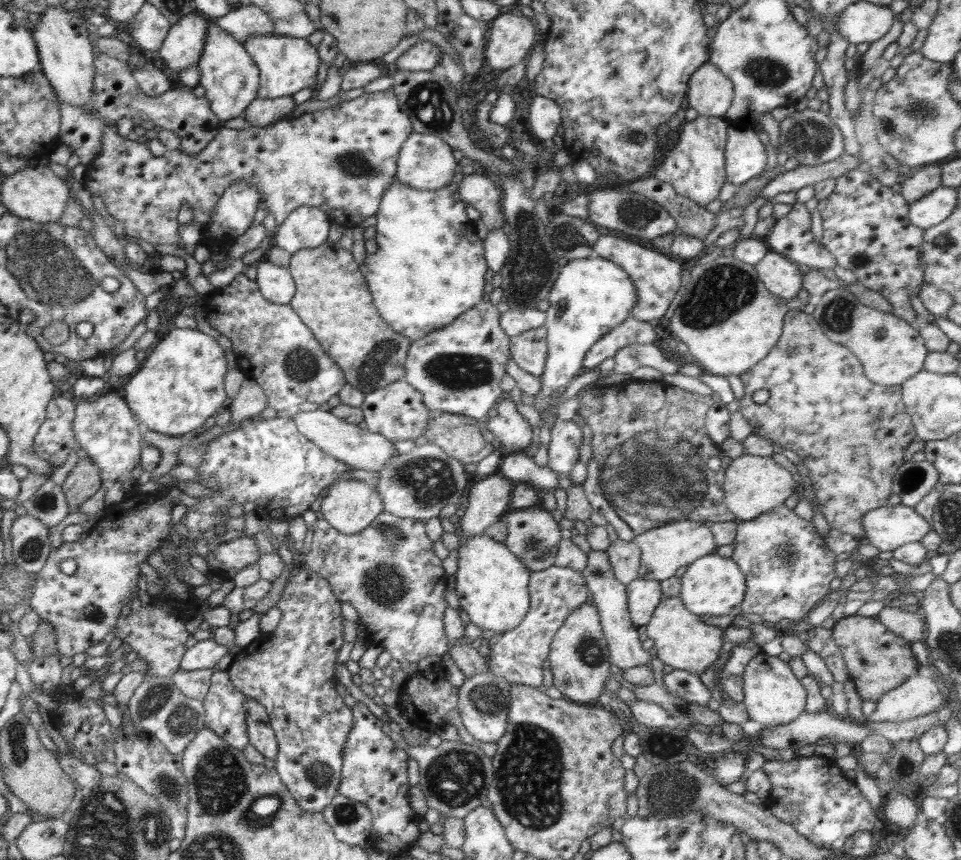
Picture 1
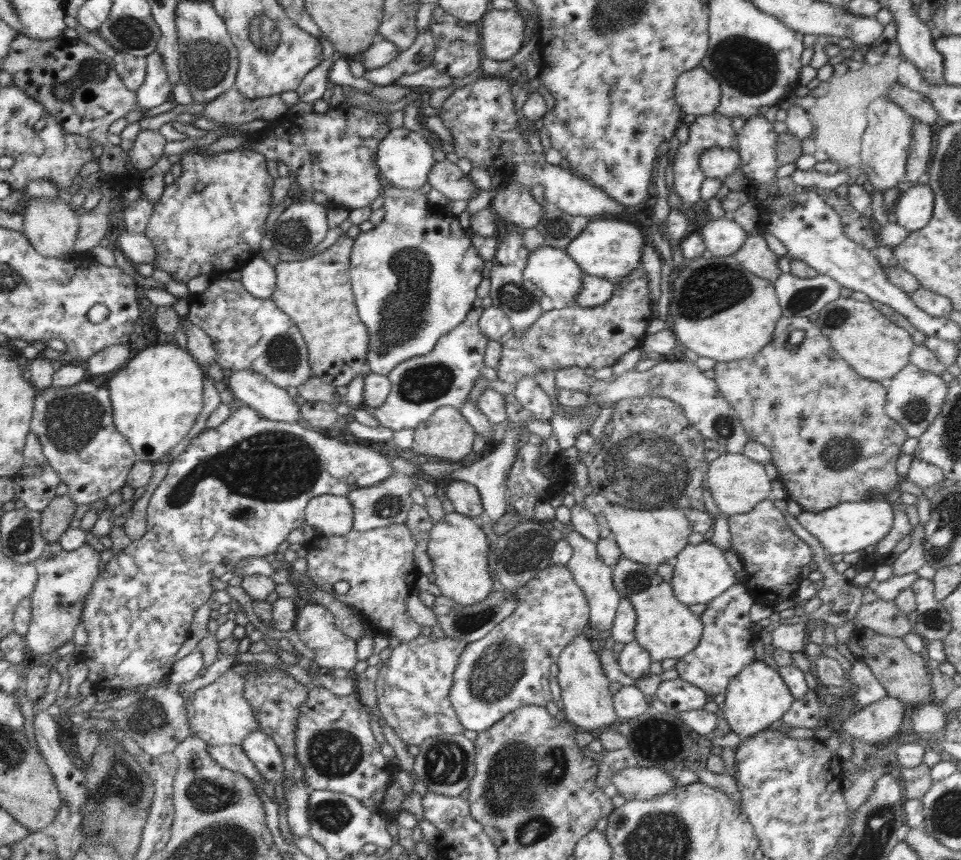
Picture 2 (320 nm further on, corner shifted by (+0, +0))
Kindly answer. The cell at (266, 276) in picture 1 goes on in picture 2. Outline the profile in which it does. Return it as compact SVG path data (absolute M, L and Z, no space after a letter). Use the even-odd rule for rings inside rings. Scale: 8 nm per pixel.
M260 256L249 259L240 268L240 282L252 296L263 299L269 299L277 287L273 265Z

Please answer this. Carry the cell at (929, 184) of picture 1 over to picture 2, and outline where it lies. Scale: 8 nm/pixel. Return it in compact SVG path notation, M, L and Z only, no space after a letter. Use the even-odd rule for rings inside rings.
M916 121L911 128L912 140L909 144L907 156L905 181L918 184L919 178L928 173L928 160L930 160L930 147L932 146L932 134L935 128Z

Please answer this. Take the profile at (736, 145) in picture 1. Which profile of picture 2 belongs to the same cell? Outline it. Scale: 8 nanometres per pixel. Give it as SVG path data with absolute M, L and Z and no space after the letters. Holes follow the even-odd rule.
M720 147L702 151L699 156L699 165L706 178L724 179L740 168L741 158L739 151Z

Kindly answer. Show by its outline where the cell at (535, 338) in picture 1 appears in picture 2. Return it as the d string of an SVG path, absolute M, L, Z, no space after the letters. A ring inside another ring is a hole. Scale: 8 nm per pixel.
M640 267L632 271L621 283L615 286L612 296L602 306L581 308L578 306L558 306L543 314L534 321L523 336L515 336L502 344L502 358L497 368L497 381L512 384L523 376L534 377L540 371L554 371L561 368L578 367L581 369L604 368L611 366L632 348L640 347L647 334L648 323L653 320L652 300L647 285L647 272Z

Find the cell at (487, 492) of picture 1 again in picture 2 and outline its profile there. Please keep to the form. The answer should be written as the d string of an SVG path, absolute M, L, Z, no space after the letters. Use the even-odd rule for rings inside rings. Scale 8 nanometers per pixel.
M452 481L446 486L446 498L452 502L455 511L470 517L478 518L483 512L478 489L466 481Z

